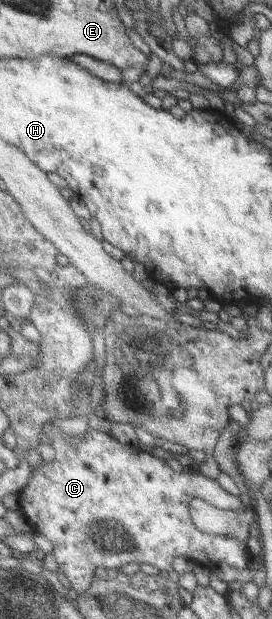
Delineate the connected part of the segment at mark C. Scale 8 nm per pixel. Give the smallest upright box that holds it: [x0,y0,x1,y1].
[17,426,250,594]

